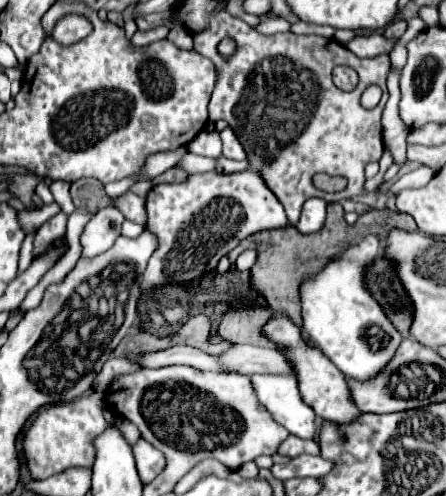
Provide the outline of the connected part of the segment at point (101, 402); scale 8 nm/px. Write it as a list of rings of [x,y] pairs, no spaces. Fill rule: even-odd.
[[[96,391],[94,395],[76,399],[74,403],[50,405],[44,407],[44,411],[38,411],[22,433],[24,437],[22,451],[32,477],[46,479],[68,467],[92,467],[94,463],[92,439],[94,435],[100,435],[106,427],[104,407],[106,407],[104,393]]]

